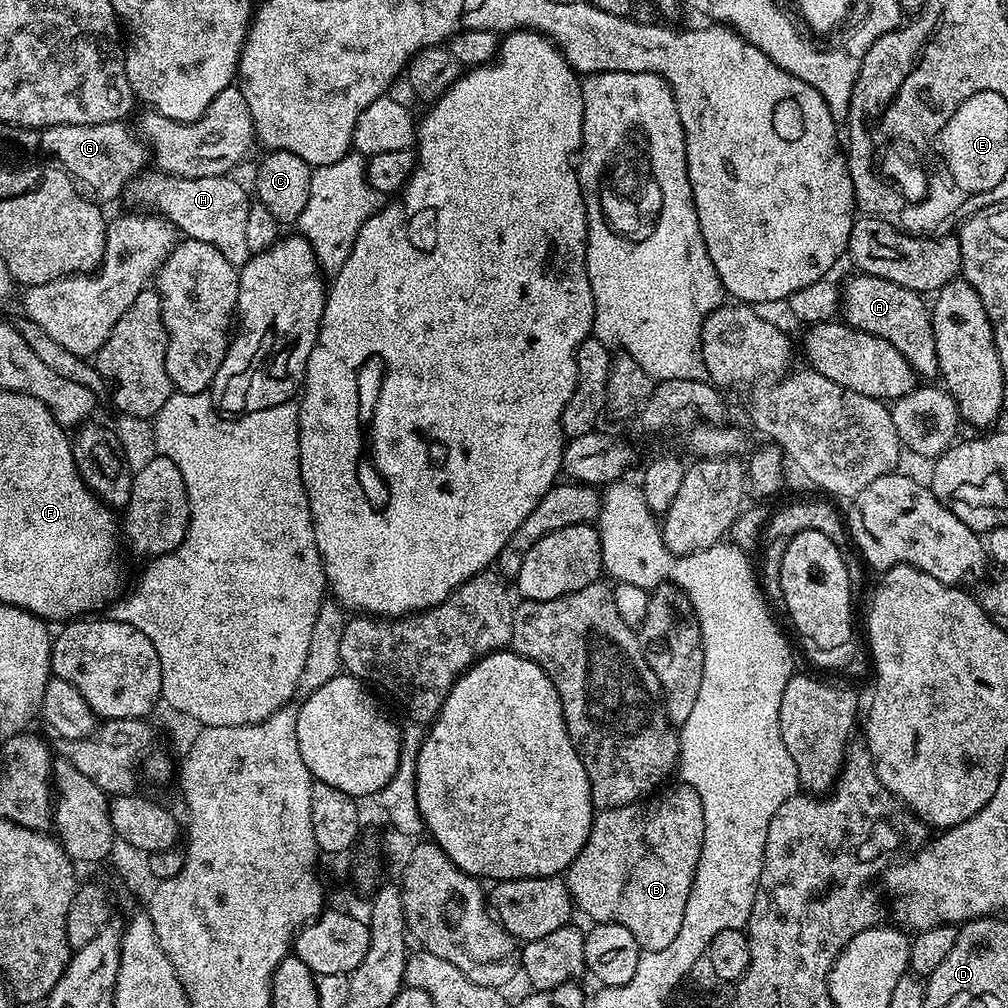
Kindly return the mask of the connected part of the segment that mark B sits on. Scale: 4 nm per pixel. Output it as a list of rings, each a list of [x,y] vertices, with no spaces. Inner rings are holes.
[[[680,782],[677,785],[669,792],[661,791],[634,803],[597,811],[592,817],[586,846],[582,846],[578,858],[574,858],[566,873],[572,903],[589,916],[589,921],[626,926],[626,930],[634,934],[641,949],[646,952],[662,950],[678,936],[688,887],[692,884],[702,850],[702,798],[698,798],[689,784]]]

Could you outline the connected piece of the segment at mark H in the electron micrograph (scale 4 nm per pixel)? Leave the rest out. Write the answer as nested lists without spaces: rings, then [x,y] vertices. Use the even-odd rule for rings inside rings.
[[[145,170],[126,185],[122,200],[136,210],[151,210],[169,220],[177,233],[198,242],[210,242],[222,250],[226,262],[243,266],[249,258],[246,246],[246,214],[250,196],[231,175],[210,178],[182,178],[169,172]]]

